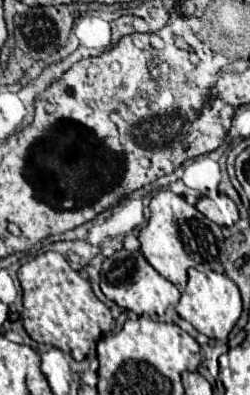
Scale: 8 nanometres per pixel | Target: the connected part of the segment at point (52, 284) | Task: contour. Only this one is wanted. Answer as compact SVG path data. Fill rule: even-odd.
M47 251L47 253L37 255L35 259L31 259L29 263L25 263L23 267L19 268L17 278L21 285L22 302L23 307L25 307L21 313L21 319L25 331L29 333L29 337L33 341L57 347L65 353L69 351L75 361L83 361L89 354L91 347L103 337L103 331L113 331L115 329L115 319L113 319L109 307L103 305L95 297L95 293L91 289L91 283L87 279L83 279L75 269L71 269L67 257L63 257L61 253Z

